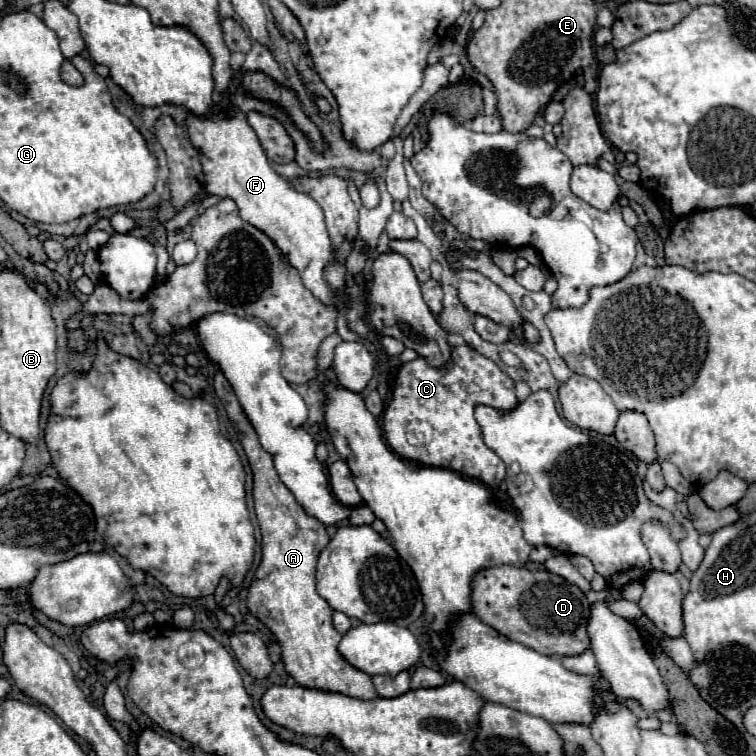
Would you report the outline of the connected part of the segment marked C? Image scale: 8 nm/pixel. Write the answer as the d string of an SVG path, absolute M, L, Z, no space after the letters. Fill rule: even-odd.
M467 344L453 348L451 362L443 368L431 368L421 356L413 362L401 364L393 382L393 398L383 414L383 432L387 444L405 460L419 462L423 466L437 466L459 472L461 476L479 480L489 488L499 488L505 478L505 464L489 450L481 438L481 426L473 412L475 404L491 406L499 412L511 412L517 408L515 384L499 370L495 362L477 354ZM411 420L425 420L433 426L433 438L425 446L411 446L407 442L405 428Z

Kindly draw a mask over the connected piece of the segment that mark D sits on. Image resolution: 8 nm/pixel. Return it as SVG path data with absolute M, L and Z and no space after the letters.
M515 566L481 570L473 580L471 604L475 616L487 626L539 654L563 658L579 656L591 648L587 634L591 604L579 586L569 584L557 574Z

